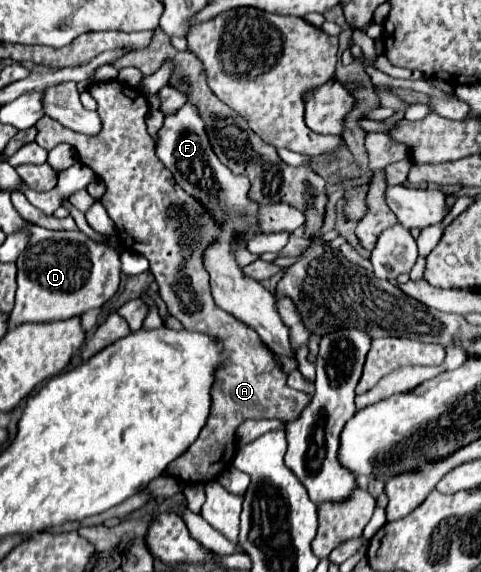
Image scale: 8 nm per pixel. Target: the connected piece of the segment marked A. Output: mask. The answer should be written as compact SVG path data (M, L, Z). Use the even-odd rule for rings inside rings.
M120 81L92 83L90 95L96 99L98 115L102 119L102 131L98 135L74 133L74 131L62 127L58 121L44 115L36 123L36 127L38 127L36 143L48 151L60 143L68 143L76 149L78 161L82 165L90 167L106 185L106 193L102 195L100 203L104 205L110 219L114 221L118 237L122 239L120 241L122 247L128 251L136 251L150 261L150 273L154 275L156 283L160 285L160 297L164 299L168 313L172 317L176 317L184 325L184 329L212 335L212 337L216 337L220 347L226 349L226 359L220 363L220 367L216 369L216 375L214 375L212 407L210 407L210 417L206 421L206 427L202 427L202 435L198 435L198 439L190 445L190 451L186 451L186 455L180 455L168 467L170 475L176 479L182 479L186 483L208 483L208 481L214 481L222 471L226 471L232 465L234 451L236 451L236 441L234 441L236 427L244 419L250 419L250 417L272 419L272 417L276 417L276 419L288 423L288 421L296 419L300 415L300 411L310 403L310 395L286 387L286 375L280 371L278 363L274 363L274 357L268 351L268 347L266 345L262 347L262 339L258 337L258 333L254 329L250 329L248 325L244 325L242 321L234 319L230 313L216 307L216 303L210 295L210 283L208 283L210 277L208 277L208 271L204 267L202 255L204 255L206 247L210 247L210 243L220 237L222 225L218 225L214 221L214 217L210 217L210 213L198 203L198 199L194 199L192 195L182 191L182 187L178 187L178 183L174 183L172 173L156 157L154 139L146 131L146 117L148 117L146 97L140 93L140 101L134 101L138 97L136 89L132 89Z

